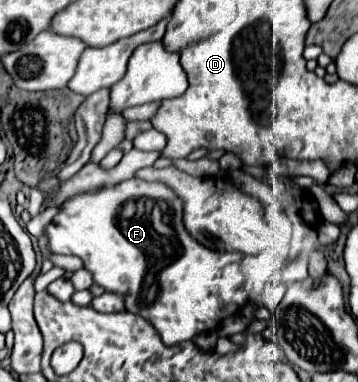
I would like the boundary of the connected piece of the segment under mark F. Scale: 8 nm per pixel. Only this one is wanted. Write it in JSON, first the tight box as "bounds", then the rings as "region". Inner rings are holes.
{"bounds":[47,179,243,345],"region":[[[129,179],[115,187],[105,187],[95,193],[79,193],[65,201],[59,215],[47,225],[49,251],[61,255],[77,255],[83,259],[83,267],[93,275],[93,281],[105,291],[121,293],[125,297],[125,309],[147,319],[163,343],[175,345],[189,341],[191,337],[209,331],[207,321],[221,321],[227,317],[225,299],[243,299],[243,273],[239,269],[241,253],[219,253],[199,245],[183,227],[183,203],[163,183],[141,183],[141,179]]]}

